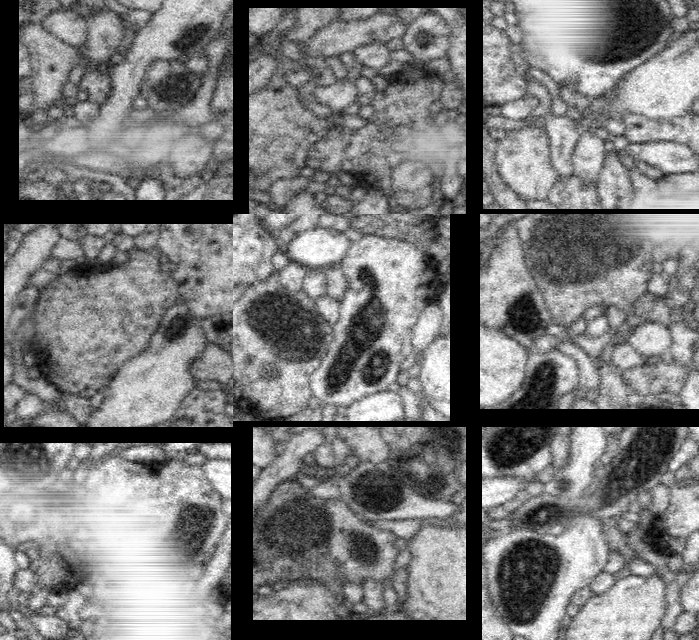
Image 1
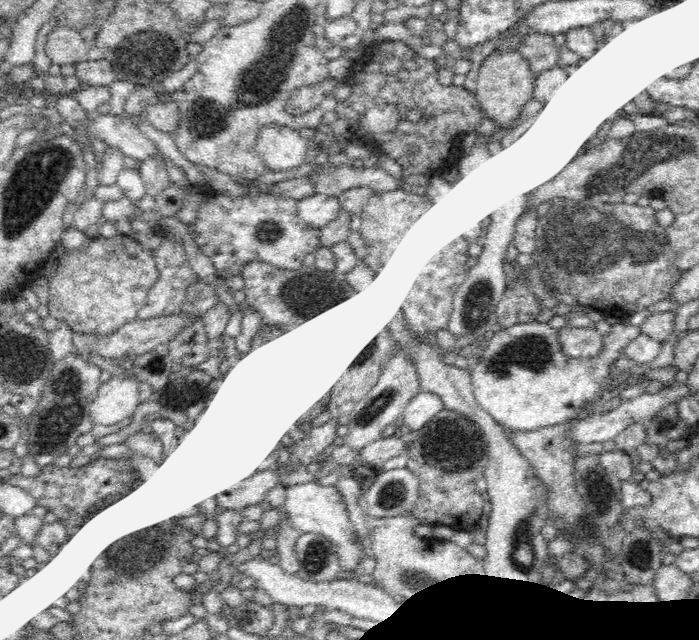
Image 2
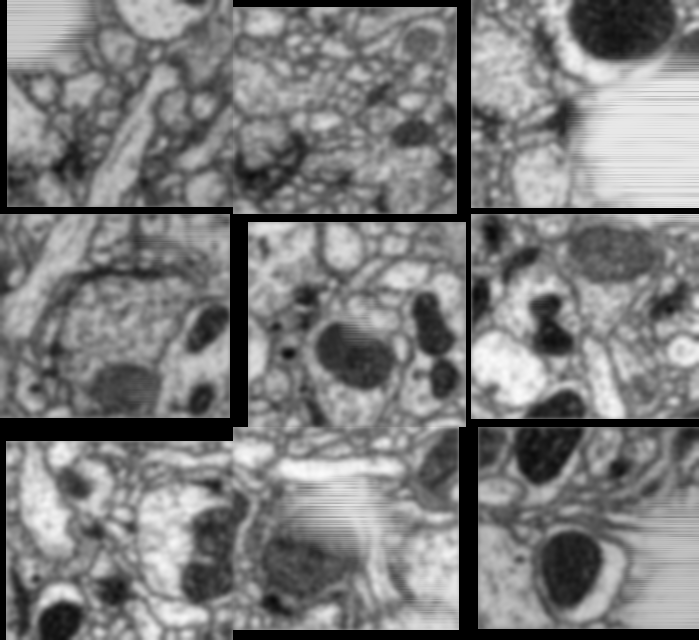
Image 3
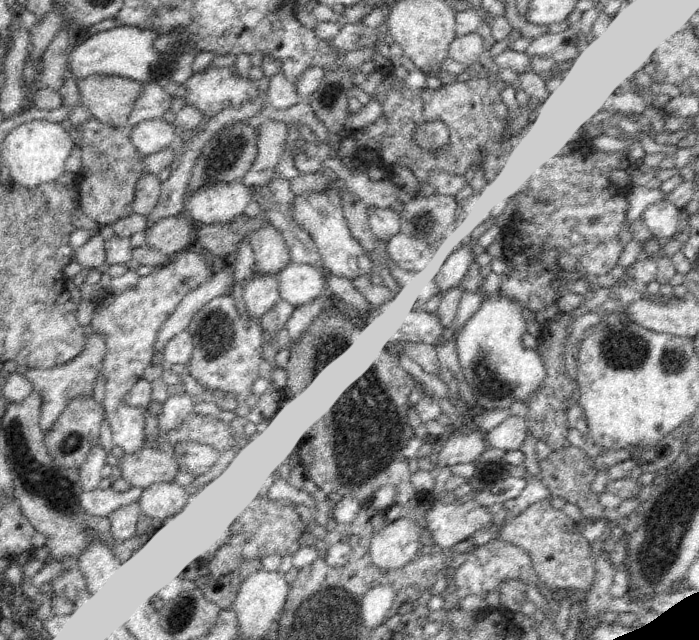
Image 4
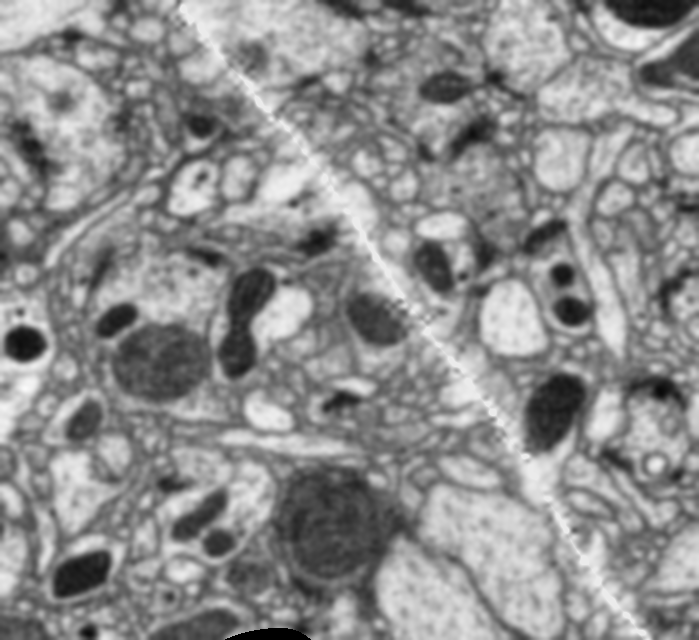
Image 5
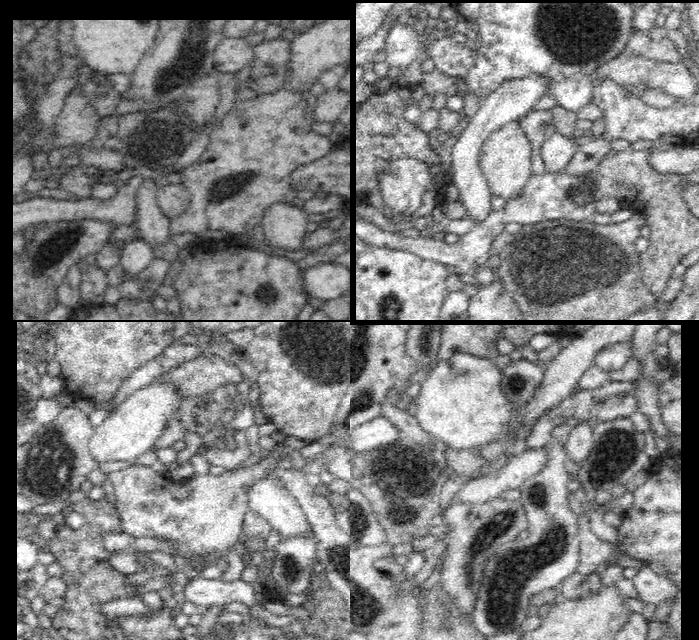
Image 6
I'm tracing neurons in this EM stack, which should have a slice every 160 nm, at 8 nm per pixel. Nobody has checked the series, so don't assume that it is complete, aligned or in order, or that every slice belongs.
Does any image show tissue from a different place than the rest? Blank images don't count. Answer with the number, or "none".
none

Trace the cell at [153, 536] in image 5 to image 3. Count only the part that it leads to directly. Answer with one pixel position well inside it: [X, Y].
[152, 632]

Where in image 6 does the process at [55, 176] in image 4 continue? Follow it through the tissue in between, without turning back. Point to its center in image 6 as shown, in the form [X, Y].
[111, 39]

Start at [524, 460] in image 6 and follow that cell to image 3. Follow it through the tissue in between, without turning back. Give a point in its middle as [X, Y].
[498, 493]

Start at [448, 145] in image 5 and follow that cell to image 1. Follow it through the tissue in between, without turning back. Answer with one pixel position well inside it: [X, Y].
[402, 129]

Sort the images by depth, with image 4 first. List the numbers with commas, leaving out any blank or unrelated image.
4, 2, 6, 1, 3, 5

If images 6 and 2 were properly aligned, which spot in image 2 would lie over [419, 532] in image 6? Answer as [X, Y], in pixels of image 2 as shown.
[466, 497]

